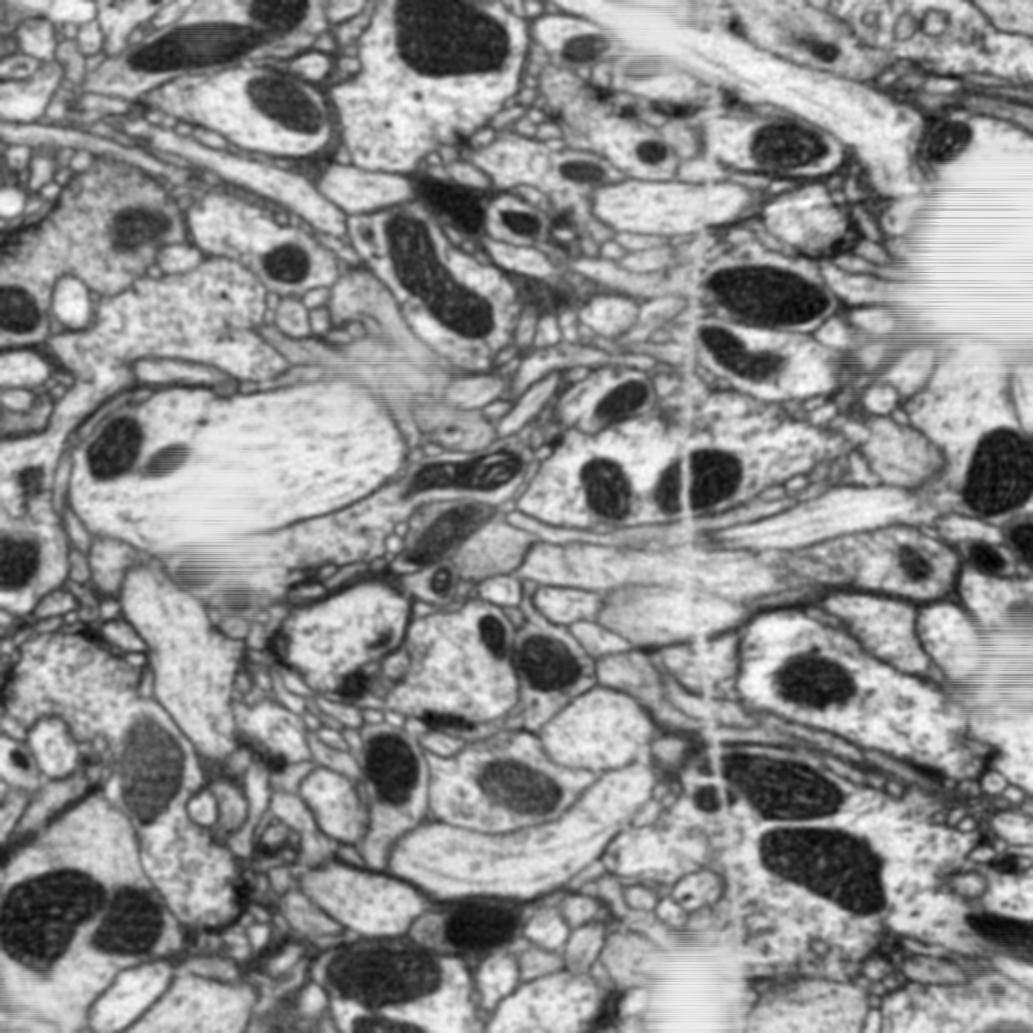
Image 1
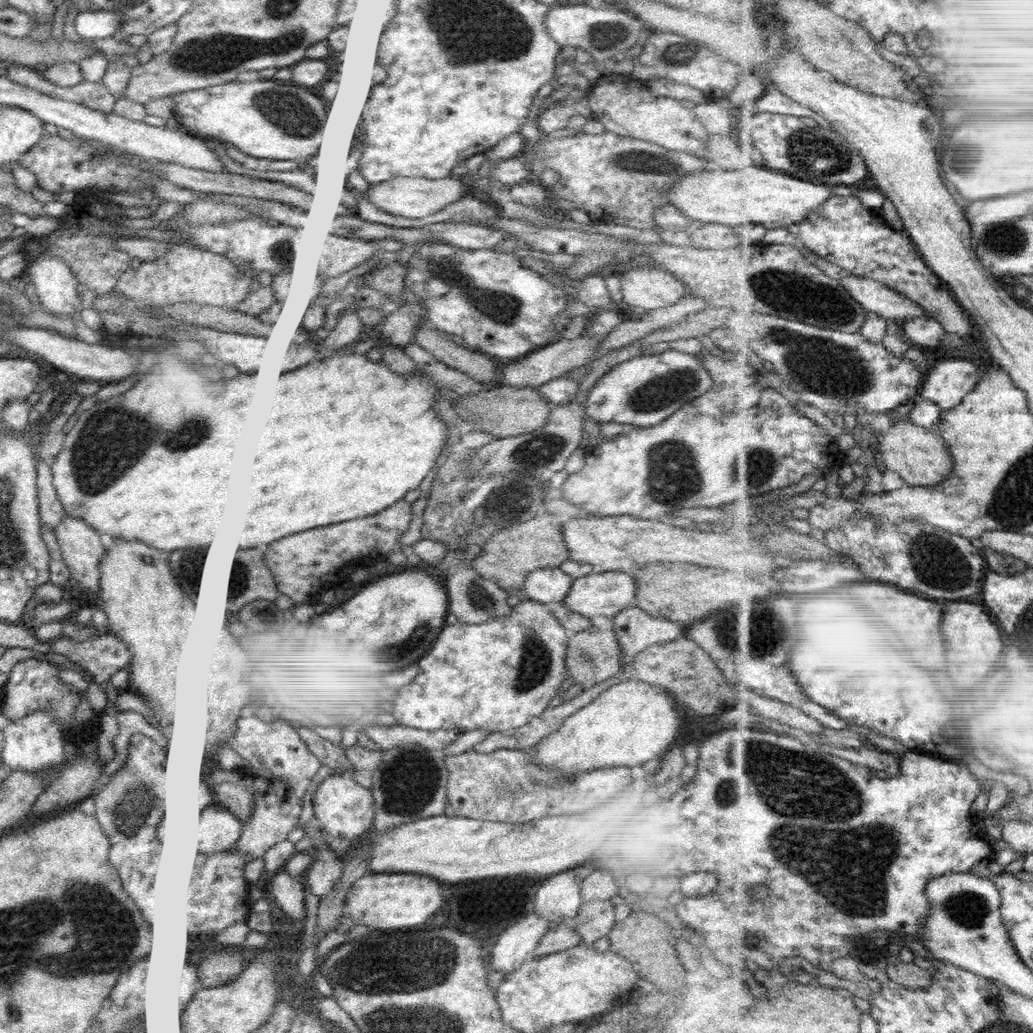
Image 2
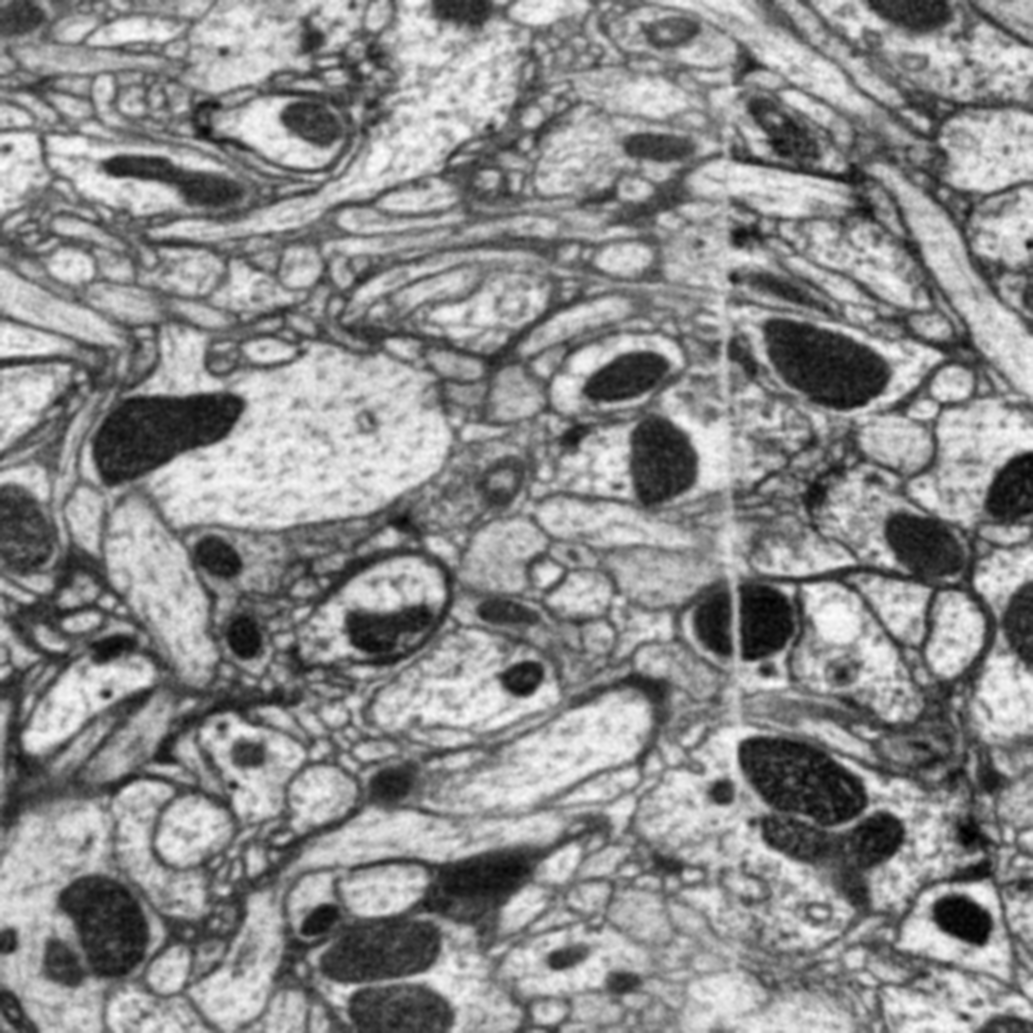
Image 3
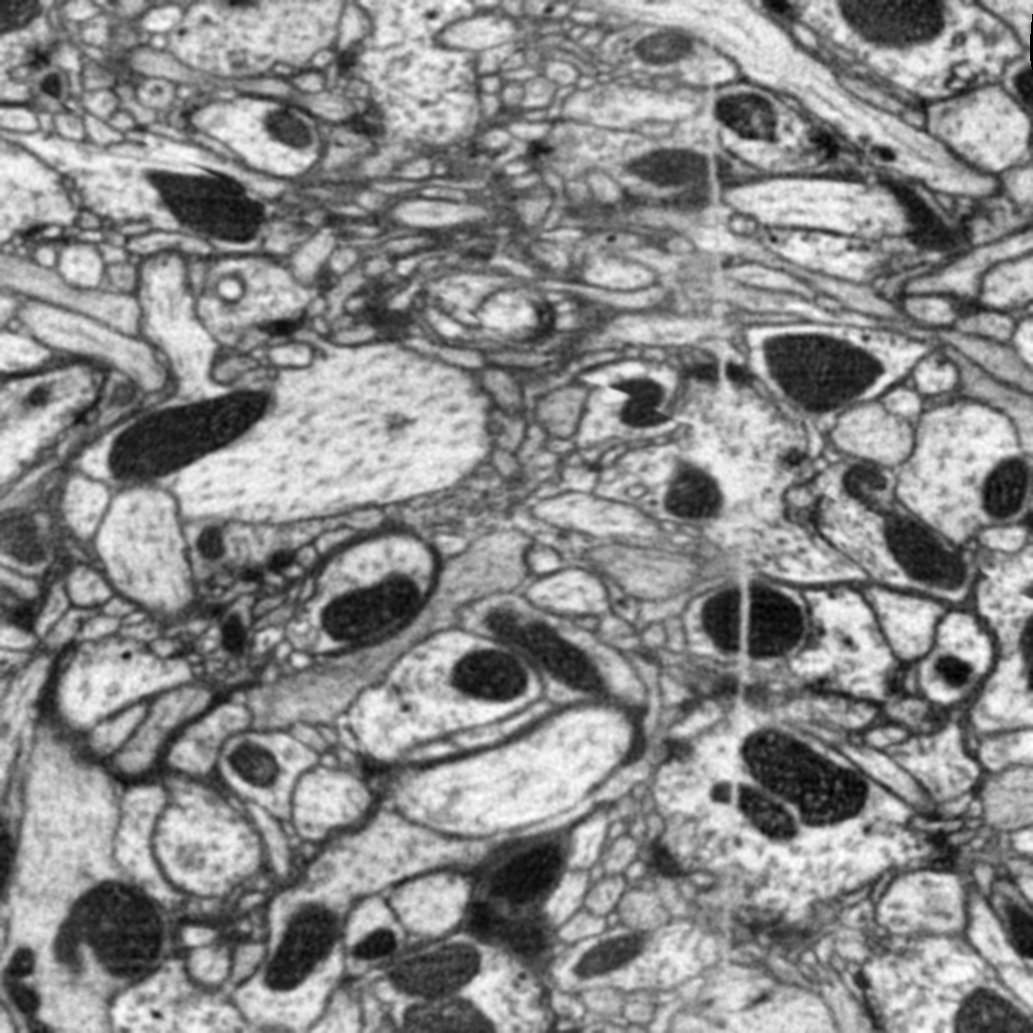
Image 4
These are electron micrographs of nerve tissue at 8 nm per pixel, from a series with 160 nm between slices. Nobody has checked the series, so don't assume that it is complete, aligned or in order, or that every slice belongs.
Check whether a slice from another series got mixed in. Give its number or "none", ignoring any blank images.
none

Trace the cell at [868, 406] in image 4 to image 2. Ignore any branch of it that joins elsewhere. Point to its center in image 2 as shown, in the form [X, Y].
[921, 457]

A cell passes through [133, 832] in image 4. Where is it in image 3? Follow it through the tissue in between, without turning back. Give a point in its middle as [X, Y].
[183, 896]

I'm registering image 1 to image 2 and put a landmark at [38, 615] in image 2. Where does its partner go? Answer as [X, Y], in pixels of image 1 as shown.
[52, 598]

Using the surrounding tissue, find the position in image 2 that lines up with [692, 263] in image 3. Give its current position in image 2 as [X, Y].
[713, 284]

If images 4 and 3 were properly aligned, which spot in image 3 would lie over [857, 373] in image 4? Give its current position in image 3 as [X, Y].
[873, 375]

